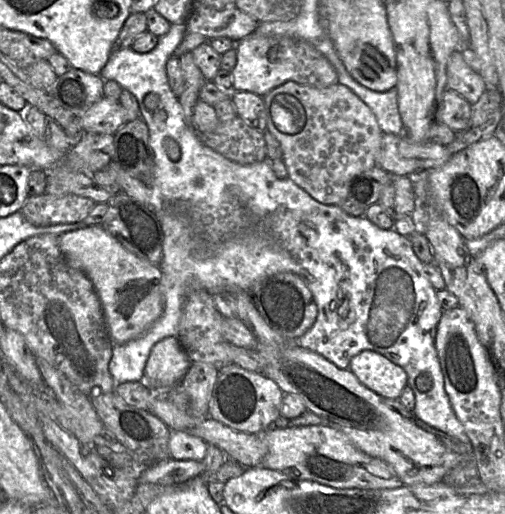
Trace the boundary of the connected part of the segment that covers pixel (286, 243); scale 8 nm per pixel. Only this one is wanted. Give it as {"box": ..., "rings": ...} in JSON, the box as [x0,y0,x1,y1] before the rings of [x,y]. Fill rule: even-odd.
{"box":[100,24,479,487],"rings":[[[171,24],[170,30],[159,37],[156,47],[147,53],[138,53],[131,48],[113,50],[100,72],[103,79],[118,82],[122,89],[136,97],[141,118],[148,126],[149,142],[154,152],[149,207],[159,219],[164,233],[163,255],[159,264],[163,279],[163,313],[141,336],[113,346],[109,371],[115,382],[145,380],[144,370],[153,346],[166,337],[178,336],[184,303],[193,289],[204,289],[211,295],[233,290],[250,292],[251,287],[266,276],[292,272],[304,280],[318,307],[315,323],[296,339],[296,344],[322,355],[340,369],[349,369],[351,359],[364,350],[376,351],[401,366],[407,374],[407,385],[415,395],[415,416],[469,448],[466,458],[451,469],[442,482],[452,487],[479,482],[472,445],[445,391],[435,348],[437,326],[443,310],[436,296],[437,290],[429,281],[424,264],[415,254],[410,239],[393,228],[384,230],[377,227],[365,216],[354,217],[339,206],[318,202],[289,177],[278,178],[271,167],[272,160],[268,158],[243,165],[206,146],[195,128],[187,124],[179,98],[173,93],[166,73],[166,63],[186,32],[185,24]],[[149,93],[159,97],[155,109],[148,109],[144,103]],[[166,138],[174,139],[180,146],[181,157],[178,161],[168,156],[164,147]],[[421,375],[427,375],[431,380],[432,386],[428,391],[420,391],[416,386],[416,379]]]}

